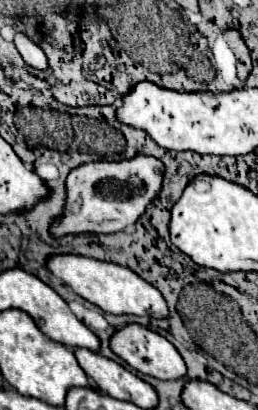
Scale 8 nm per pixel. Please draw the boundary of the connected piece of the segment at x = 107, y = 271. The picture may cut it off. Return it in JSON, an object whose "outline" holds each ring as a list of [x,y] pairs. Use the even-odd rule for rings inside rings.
{"outline":[[[56,255],[56,257],[50,257],[48,269],[52,271],[54,277],[62,279],[68,287],[72,287],[72,291],[76,291],[86,301],[98,305],[104,313],[138,315],[138,317],[146,315],[152,319],[168,319],[170,317],[168,303],[162,297],[162,293],[156,287],[152,287],[148,281],[138,277],[134,271],[130,271],[122,265],[94,261],[94,259],[88,259],[82,255]]]}

